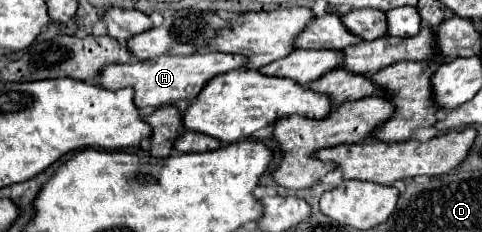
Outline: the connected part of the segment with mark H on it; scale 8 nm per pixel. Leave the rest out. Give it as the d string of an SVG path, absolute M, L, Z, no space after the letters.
M205 52L191 56L157 56L153 60L131 60L121 66L105 66L97 76L97 84L107 90L117 88L133 88L133 102L137 108L145 106L165 106L177 100L193 100L205 82L221 72L229 72L235 68L243 68L245 58L239 54L221 54L221 52Z

